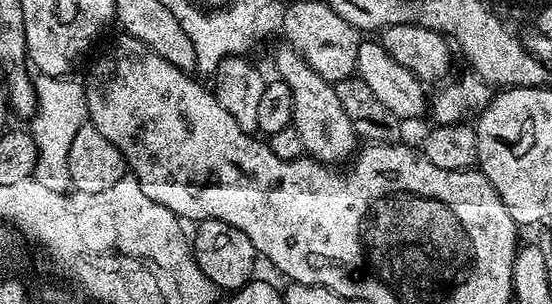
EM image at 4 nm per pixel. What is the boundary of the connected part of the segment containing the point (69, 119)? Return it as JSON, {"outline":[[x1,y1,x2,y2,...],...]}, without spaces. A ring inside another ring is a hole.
{"outline":[[39,73,34,78,36,89,36,111,29,121,29,132,39,154,33,180,42,183,52,191,68,192,71,189,69,179,69,147,73,147,73,139,77,131,88,124,87,91,82,80,71,81,70,76,50,77]]}

